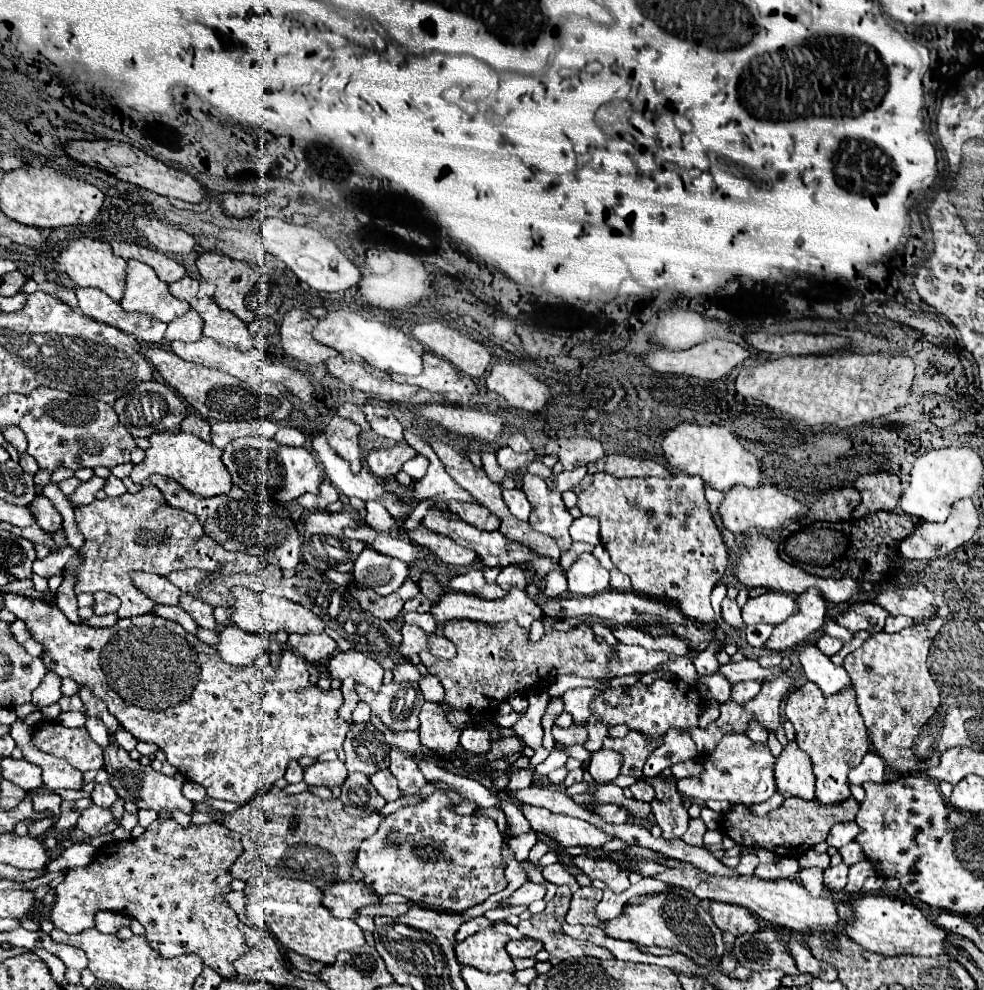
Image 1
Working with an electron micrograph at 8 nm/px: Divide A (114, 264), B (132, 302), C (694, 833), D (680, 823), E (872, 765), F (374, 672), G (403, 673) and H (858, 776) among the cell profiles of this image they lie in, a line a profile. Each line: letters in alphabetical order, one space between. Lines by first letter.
A
B
C
D
E H
F
G

